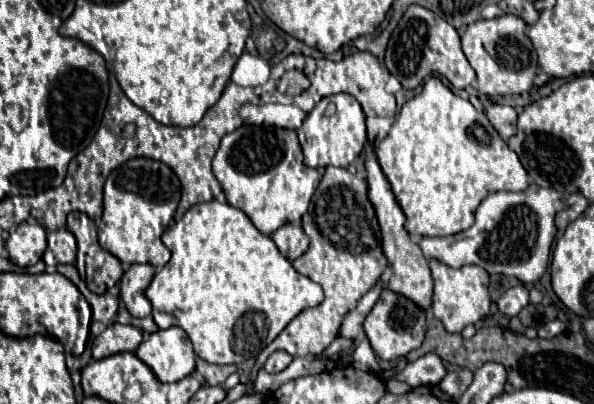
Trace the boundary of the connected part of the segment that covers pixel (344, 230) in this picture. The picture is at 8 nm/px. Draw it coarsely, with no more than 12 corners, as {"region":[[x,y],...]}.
{"region":[[326,167],[292,265],[324,289],[258,355],[322,353],[388,267],[368,183]]}

